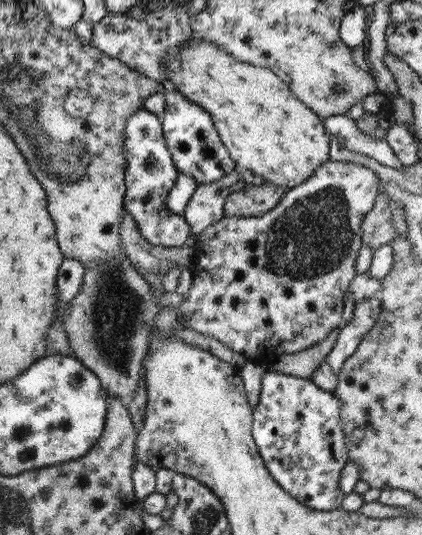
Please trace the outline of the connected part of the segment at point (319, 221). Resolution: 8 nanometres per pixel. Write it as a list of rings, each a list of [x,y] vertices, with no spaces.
[[[328,160],[319,165],[303,183],[287,189],[281,200],[270,211],[254,217],[222,217],[209,225],[195,237],[191,265],[192,281],[188,288],[187,298],[175,306],[180,325],[200,335],[211,336],[225,347],[240,353],[247,362],[267,367],[281,354],[292,354],[301,351],[327,337],[333,329],[343,323],[343,294],[348,291],[349,282],[356,275],[355,263],[360,248],[360,226],[363,217],[373,208],[379,193],[379,177],[372,169],[352,162]]]

